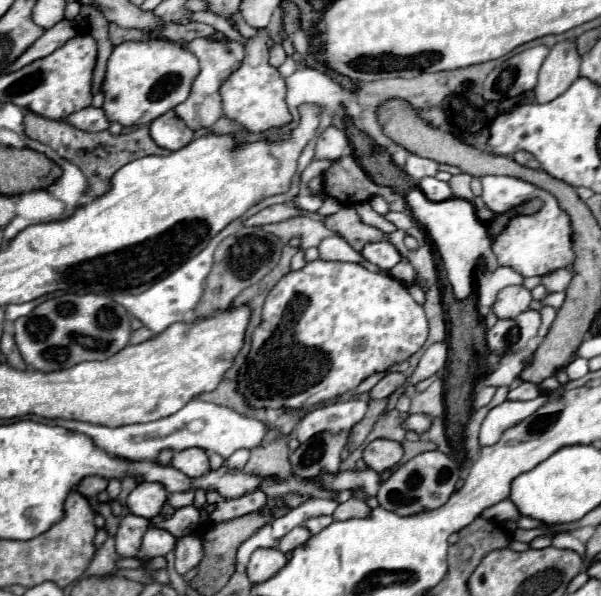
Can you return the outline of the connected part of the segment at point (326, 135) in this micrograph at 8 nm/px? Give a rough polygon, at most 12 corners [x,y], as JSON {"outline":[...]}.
{"outline":[[328,126],[316,140],[316,160],[338,160],[348,138]]}

